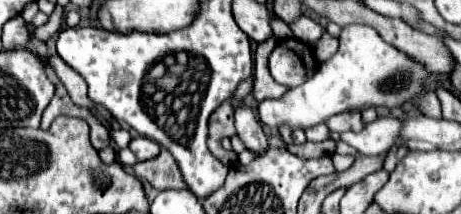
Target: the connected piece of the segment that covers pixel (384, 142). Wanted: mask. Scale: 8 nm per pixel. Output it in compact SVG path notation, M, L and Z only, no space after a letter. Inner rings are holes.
M377 117L359 133L343 133L341 141L355 147L361 155L387 153L395 145L395 137L403 127L401 119L395 117Z

